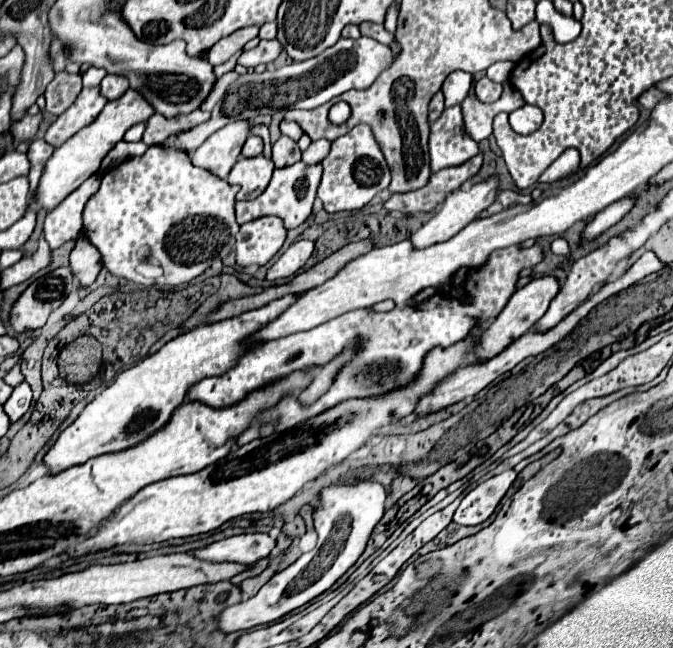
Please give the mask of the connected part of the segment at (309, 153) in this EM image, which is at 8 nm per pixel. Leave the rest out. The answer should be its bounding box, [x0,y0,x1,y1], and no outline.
[303,139,331,165]

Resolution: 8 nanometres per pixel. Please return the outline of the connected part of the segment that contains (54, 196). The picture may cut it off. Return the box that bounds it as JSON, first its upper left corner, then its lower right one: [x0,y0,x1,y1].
[31,89,155,211]

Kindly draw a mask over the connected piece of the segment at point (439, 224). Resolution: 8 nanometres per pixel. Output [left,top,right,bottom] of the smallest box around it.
[411,175,499,247]

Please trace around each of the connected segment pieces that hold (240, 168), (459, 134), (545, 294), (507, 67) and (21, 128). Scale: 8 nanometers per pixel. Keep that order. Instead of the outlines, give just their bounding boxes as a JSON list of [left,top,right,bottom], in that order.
[[227,155,273,201],[429,103,479,171],[475,275,559,359],[487,61,515,83],[13,111,45,141]]

